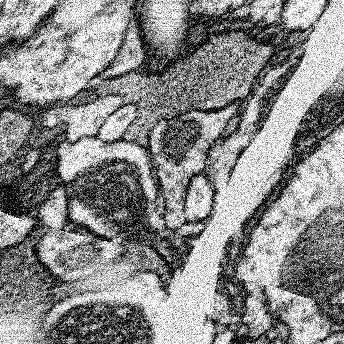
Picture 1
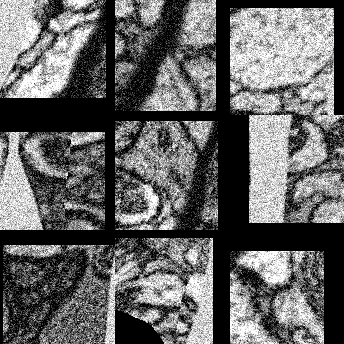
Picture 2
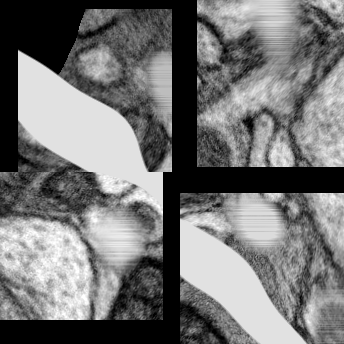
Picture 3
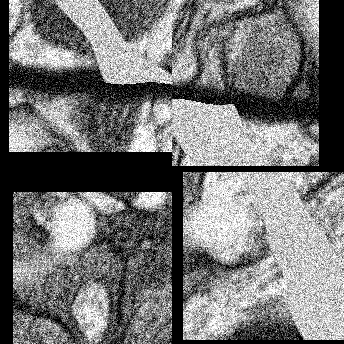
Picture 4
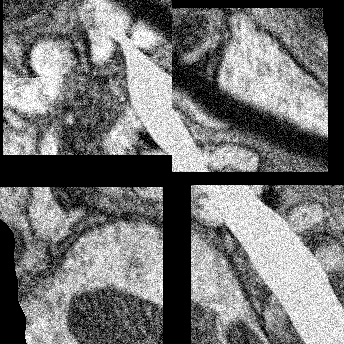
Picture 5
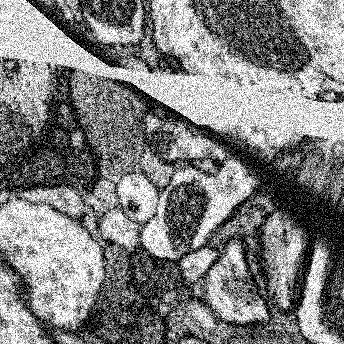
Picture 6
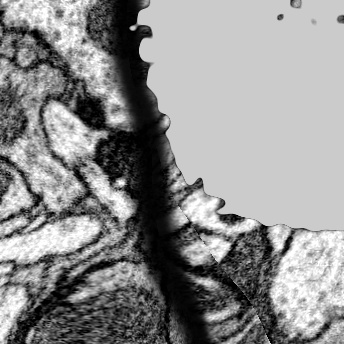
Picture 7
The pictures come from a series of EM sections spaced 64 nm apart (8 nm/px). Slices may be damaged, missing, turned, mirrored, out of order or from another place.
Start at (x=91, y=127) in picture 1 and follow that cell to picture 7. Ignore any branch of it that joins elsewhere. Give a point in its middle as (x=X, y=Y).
(x=278, y=230)

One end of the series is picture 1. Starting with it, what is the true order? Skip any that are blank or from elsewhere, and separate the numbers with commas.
1, 4, 6, 3, 5, 2, 7

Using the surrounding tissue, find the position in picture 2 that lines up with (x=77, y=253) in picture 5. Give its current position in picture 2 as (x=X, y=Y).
(x=236, y=290)

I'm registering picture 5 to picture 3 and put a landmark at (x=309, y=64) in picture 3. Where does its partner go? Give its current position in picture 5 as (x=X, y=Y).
(x=98, y=203)

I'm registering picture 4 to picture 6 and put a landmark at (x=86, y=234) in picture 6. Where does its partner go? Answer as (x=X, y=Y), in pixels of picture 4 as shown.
(x=181, y=160)

